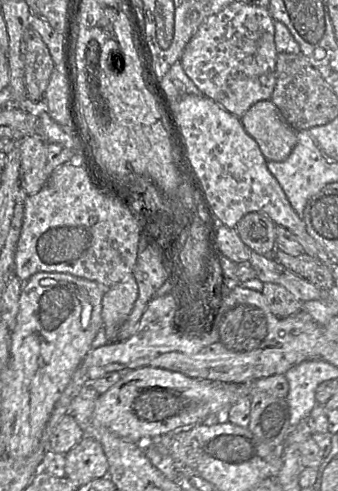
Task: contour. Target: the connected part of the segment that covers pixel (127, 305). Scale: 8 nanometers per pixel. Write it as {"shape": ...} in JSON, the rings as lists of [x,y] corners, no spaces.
{"shape":[[[132,276],[110,287],[102,299],[102,329],[108,342],[117,340],[120,326],[131,313],[138,297],[138,286]]]}

